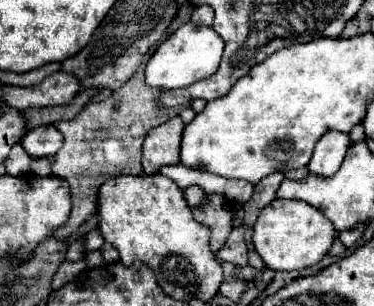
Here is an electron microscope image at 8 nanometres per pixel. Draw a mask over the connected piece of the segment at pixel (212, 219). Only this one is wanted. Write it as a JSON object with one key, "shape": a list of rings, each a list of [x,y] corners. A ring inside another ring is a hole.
{"shape":[[[208,194],[208,202],[204,206],[192,208],[192,214],[200,224],[204,224],[212,230],[210,250],[216,254],[224,246],[224,242],[232,230],[230,202],[222,200],[222,196],[210,196]]]}

